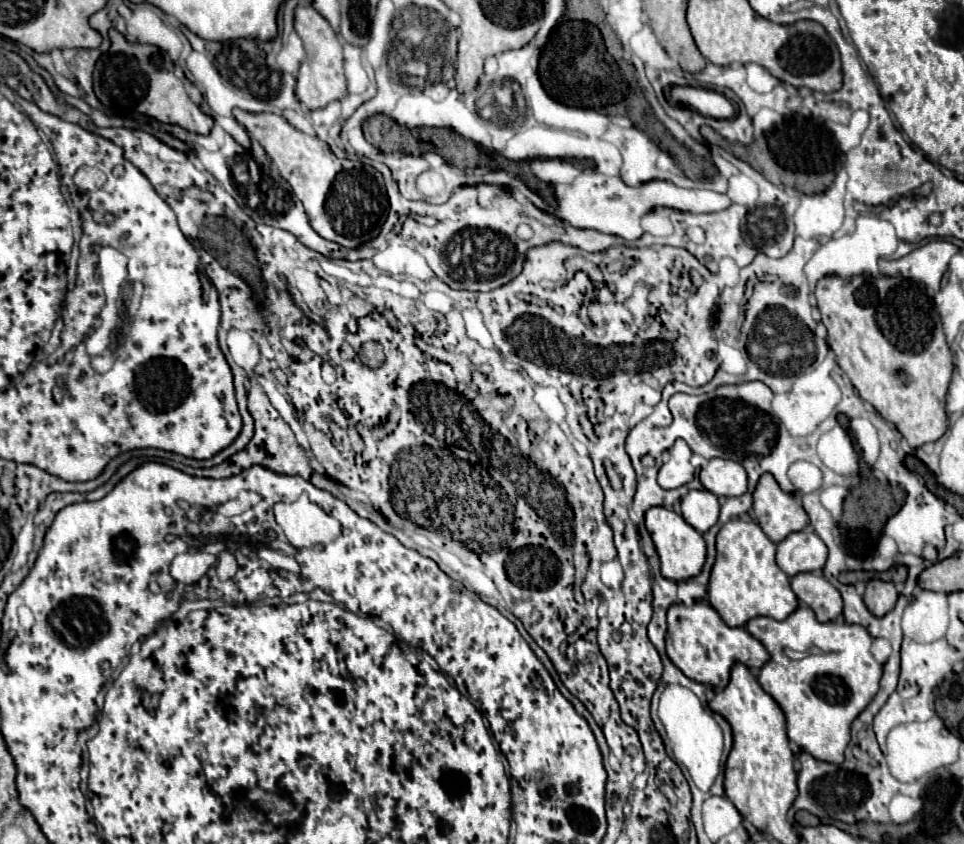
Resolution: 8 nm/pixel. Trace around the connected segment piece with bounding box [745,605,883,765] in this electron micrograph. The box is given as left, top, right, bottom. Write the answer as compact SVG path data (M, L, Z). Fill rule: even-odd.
M805 605L793 611L785 621L771 617L749 619L745 629L759 639L769 651L771 659L759 673L759 685L779 703L787 717L787 735L803 751L811 753L819 761L843 763L843 751L849 743L851 721L867 707L879 689L883 665L871 653L873 637L861 625L845 623L819 623L811 609ZM791 641L813 641L813 643L847 643L845 651L809 655L801 661L793 661L783 653L783 647Z

